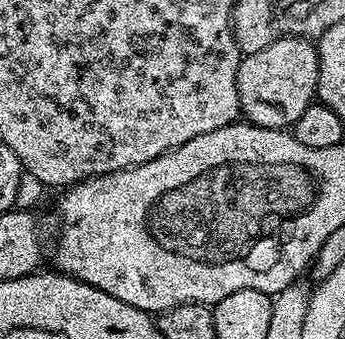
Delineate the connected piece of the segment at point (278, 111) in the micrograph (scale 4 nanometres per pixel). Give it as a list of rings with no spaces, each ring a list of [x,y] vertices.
[[[283,34],[265,46],[265,50],[257,50],[257,54],[243,56],[239,61],[237,94],[246,123],[290,129],[316,99],[318,90],[319,50],[310,39]]]

